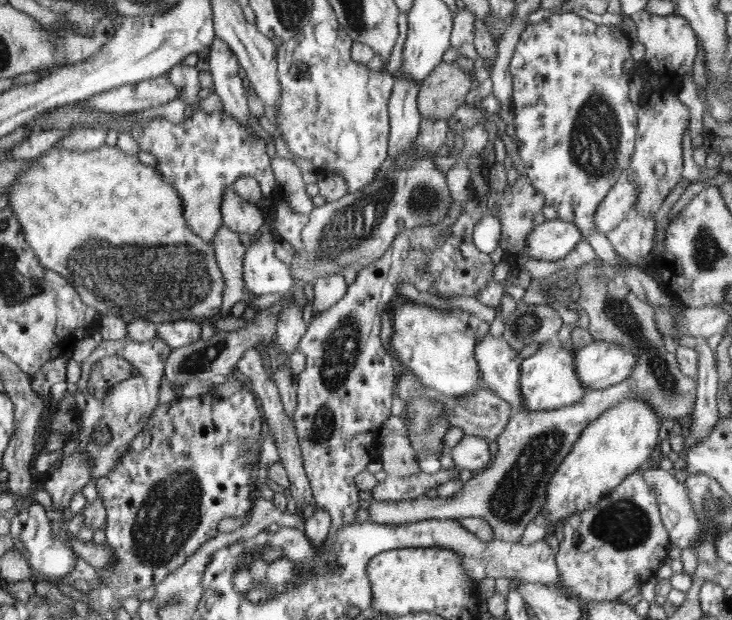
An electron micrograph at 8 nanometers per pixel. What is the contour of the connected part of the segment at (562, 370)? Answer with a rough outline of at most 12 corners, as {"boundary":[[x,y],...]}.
{"boundary":[[546,342],[522,360],[529,412],[557,410],[588,393],[576,350]]}

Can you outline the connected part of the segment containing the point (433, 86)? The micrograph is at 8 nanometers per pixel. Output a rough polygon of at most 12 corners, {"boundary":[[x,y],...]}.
{"boundary":[[442,61],[424,78],[421,118],[448,120],[470,92],[470,76]]}

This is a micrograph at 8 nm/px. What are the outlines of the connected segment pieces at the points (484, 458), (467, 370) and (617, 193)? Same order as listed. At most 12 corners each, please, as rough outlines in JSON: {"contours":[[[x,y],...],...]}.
{"contours":[[[463,434],[451,448],[455,467],[472,473],[492,462],[489,443]],[[398,300],[388,346],[424,387],[473,394],[468,310]],[[623,175],[598,205],[607,235],[634,210],[638,188]]]}

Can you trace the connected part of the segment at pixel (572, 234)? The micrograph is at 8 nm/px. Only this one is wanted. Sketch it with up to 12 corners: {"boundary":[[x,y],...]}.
{"boundary":[[546,220],[530,234],[532,260],[566,258],[582,239],[574,222]]}

